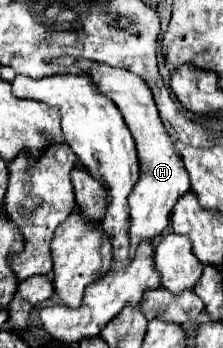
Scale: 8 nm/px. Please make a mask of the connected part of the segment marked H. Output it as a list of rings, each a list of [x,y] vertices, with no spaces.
[[[83,61],[79,63],[83,67],[91,81],[97,83],[97,87],[115,101],[119,107],[133,139],[137,145],[137,155],[139,155],[139,179],[129,195],[129,253],[135,255],[137,247],[141,241],[153,241],[157,235],[163,233],[163,229],[169,225],[169,213],[179,199],[189,189],[189,177],[183,167],[183,159],[175,151],[175,145],[165,131],[159,111],[155,107],[151,89],[143,79],[137,75],[131,75],[131,71],[111,67],[107,63],[95,63],[95,61]]]

